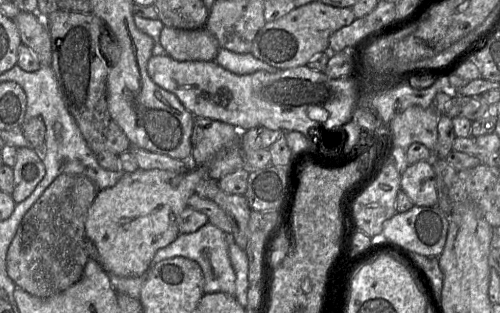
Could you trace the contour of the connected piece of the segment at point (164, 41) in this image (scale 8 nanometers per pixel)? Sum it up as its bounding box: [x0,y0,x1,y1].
[160,26,220,61]

